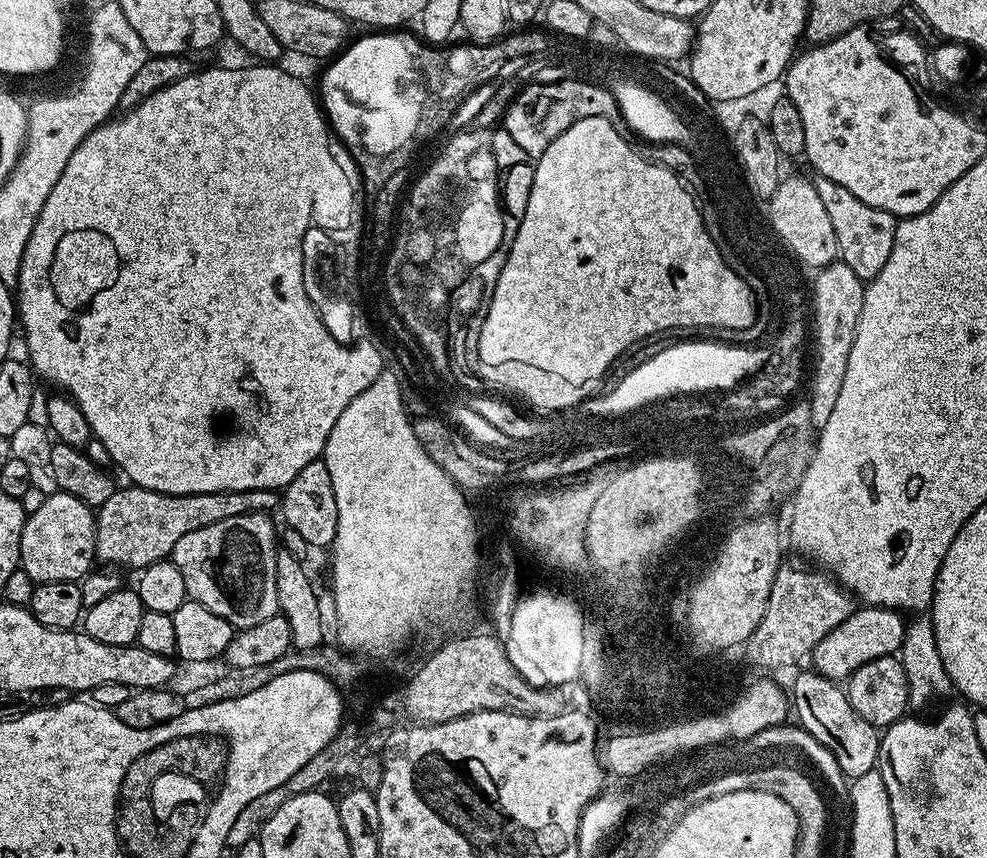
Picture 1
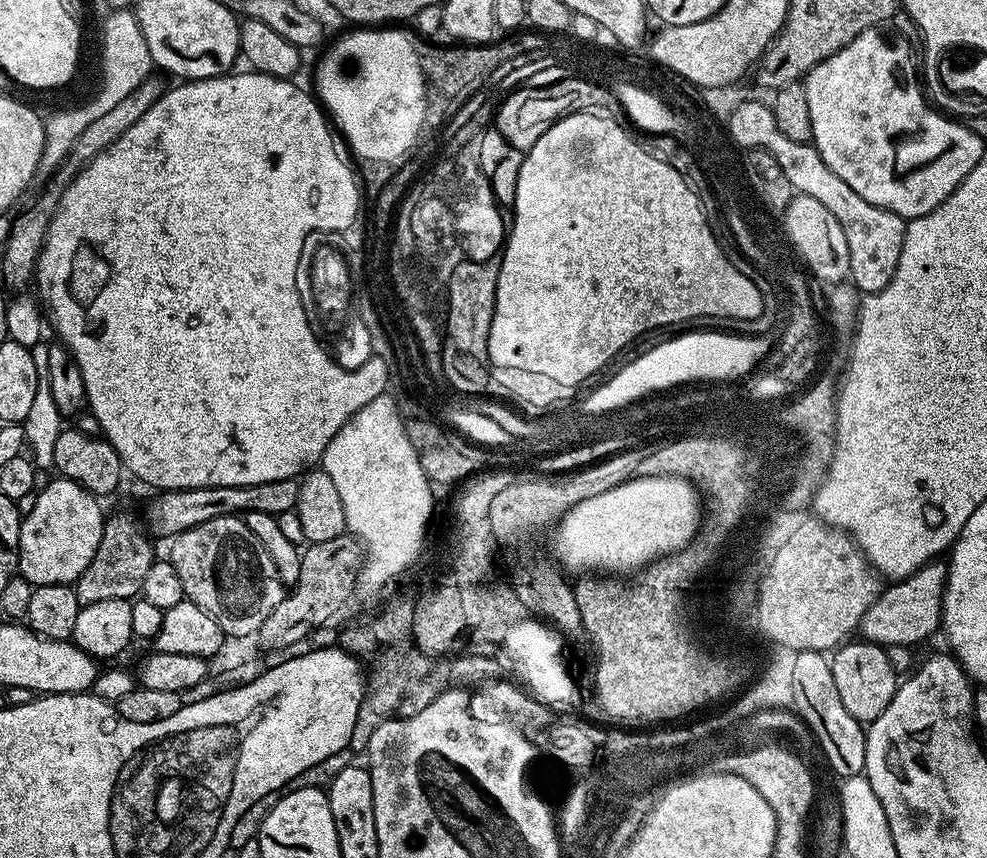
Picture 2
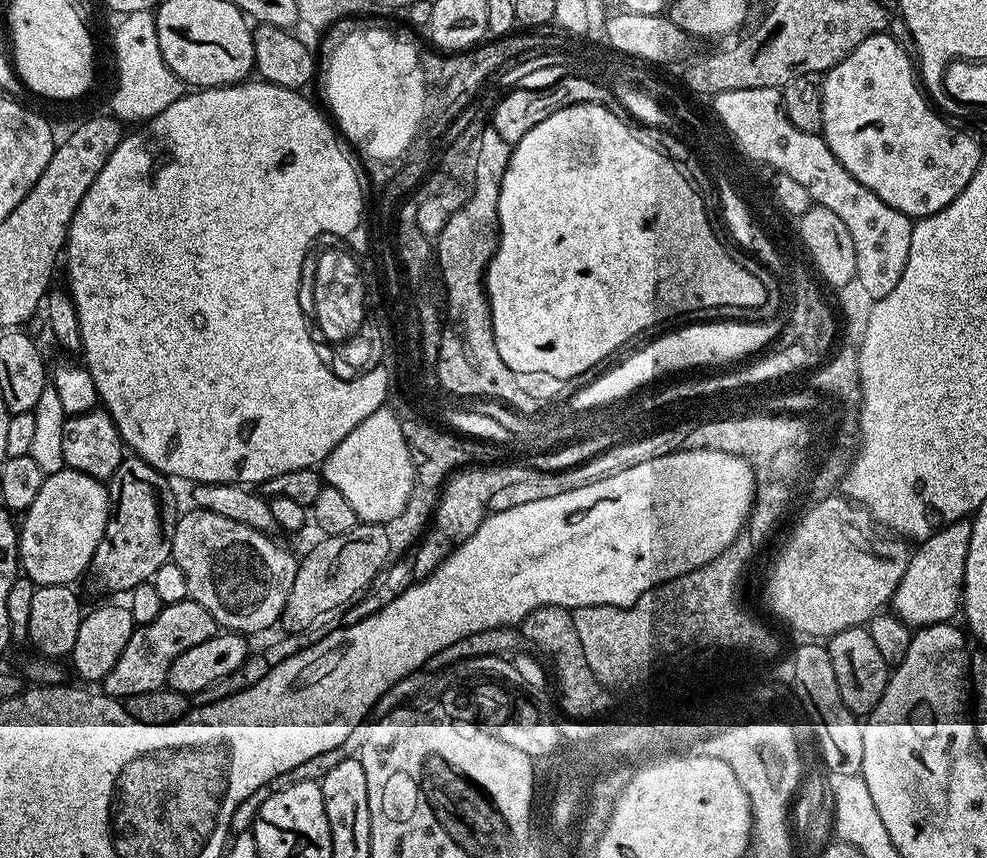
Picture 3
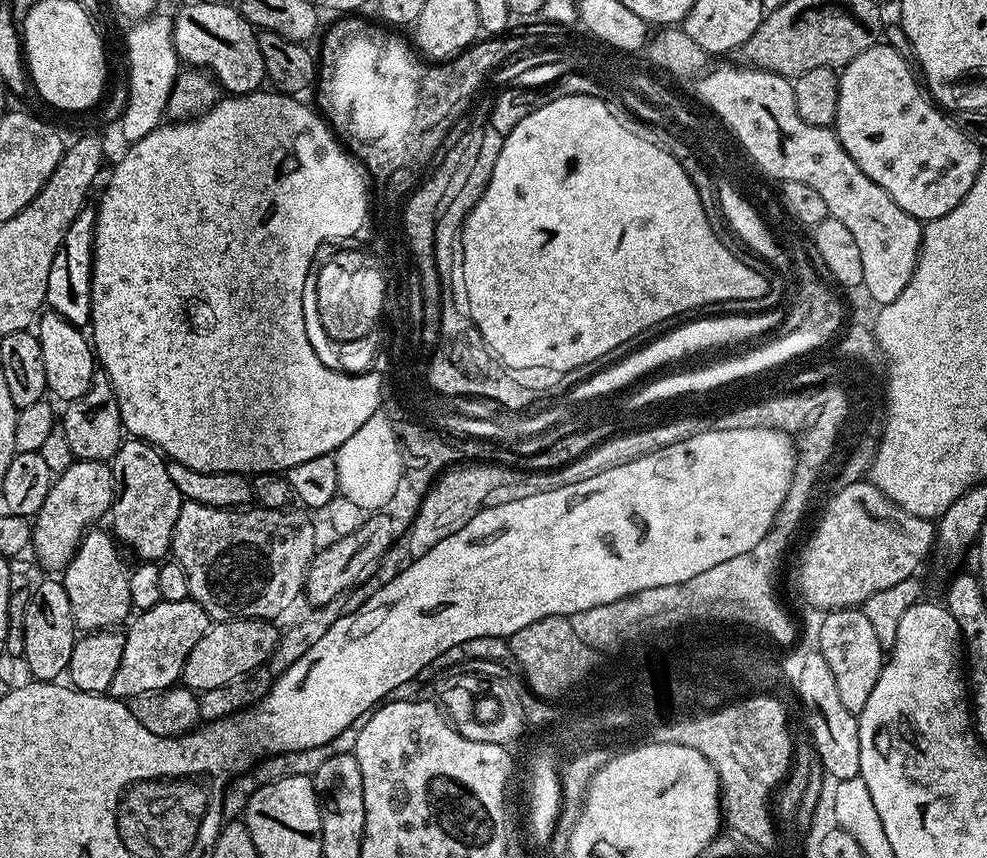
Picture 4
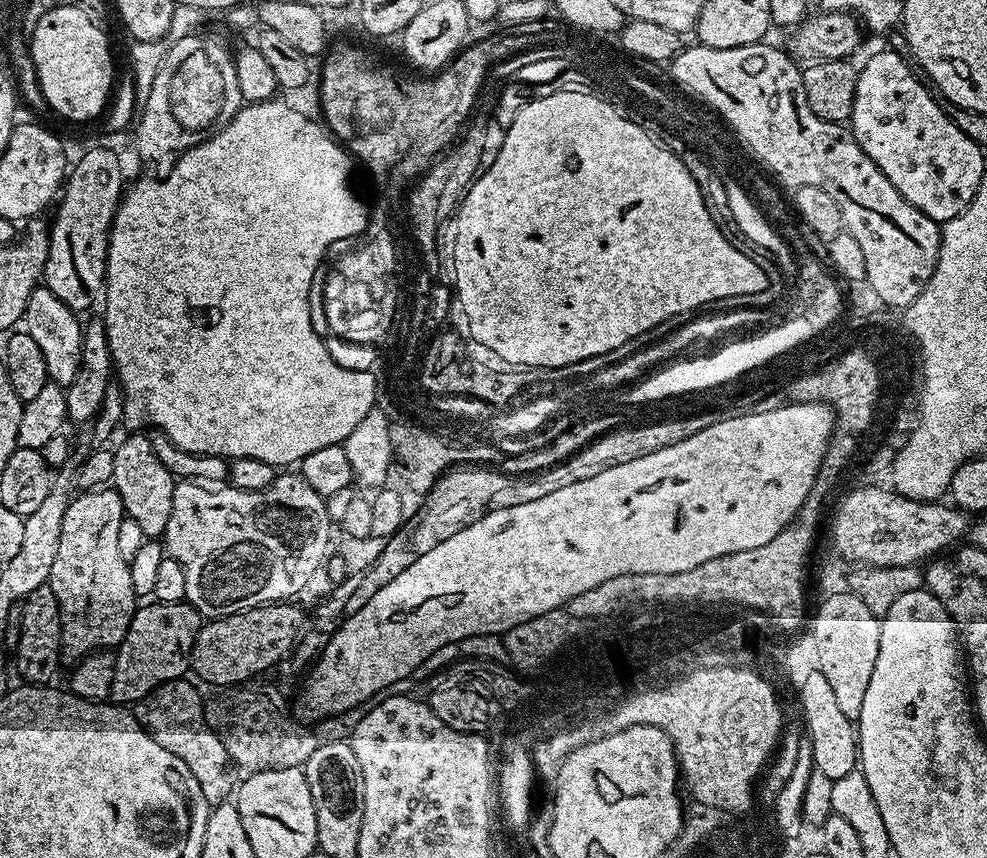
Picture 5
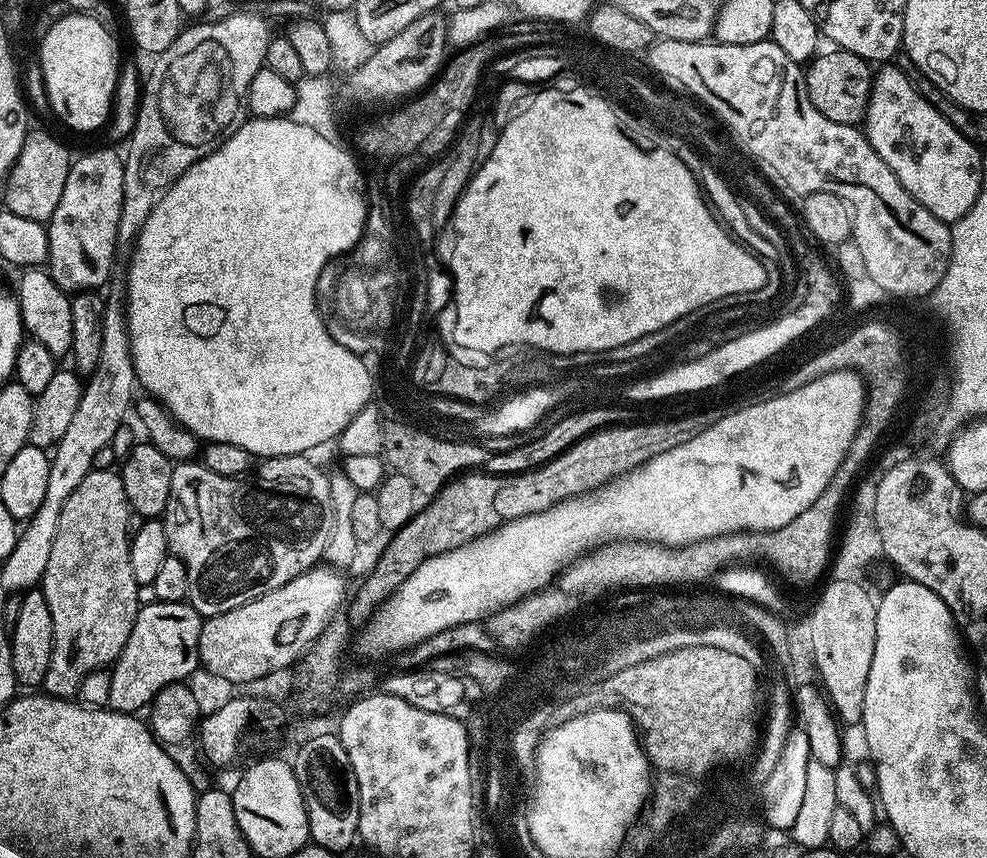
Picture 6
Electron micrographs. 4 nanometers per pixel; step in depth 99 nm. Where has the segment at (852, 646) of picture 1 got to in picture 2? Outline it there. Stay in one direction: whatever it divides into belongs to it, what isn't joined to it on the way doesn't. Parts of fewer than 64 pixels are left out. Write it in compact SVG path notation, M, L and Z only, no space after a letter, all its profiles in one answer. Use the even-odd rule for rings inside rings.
M944 562L923 564L913 576L889 583L880 597L866 610L858 632L867 643L908 648L920 644L927 636L939 633L944 619L944 591L948 581L948 565Z

